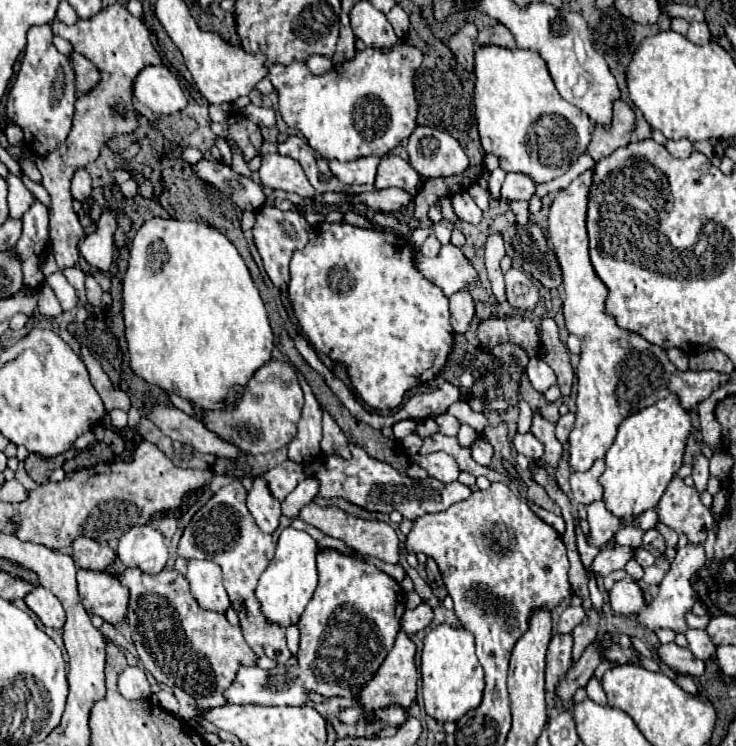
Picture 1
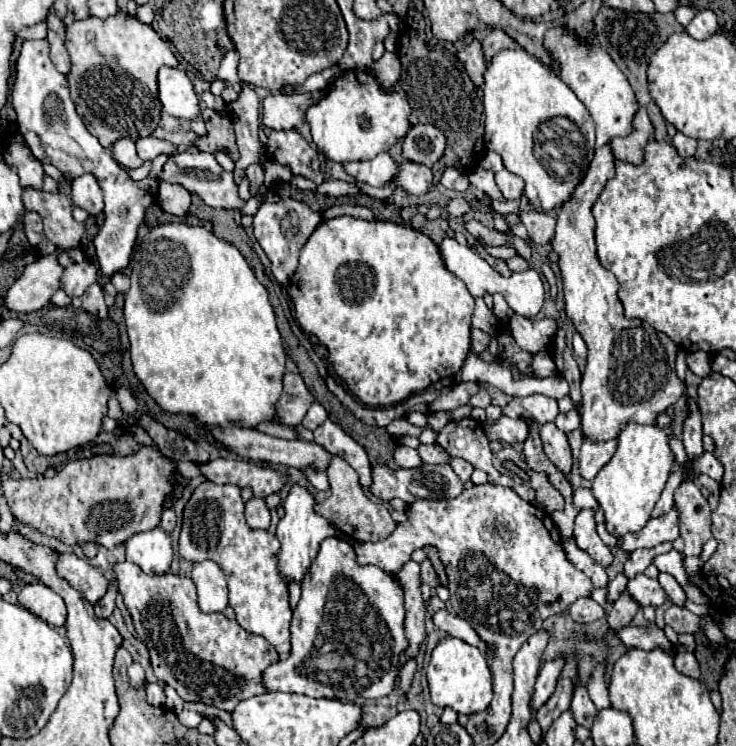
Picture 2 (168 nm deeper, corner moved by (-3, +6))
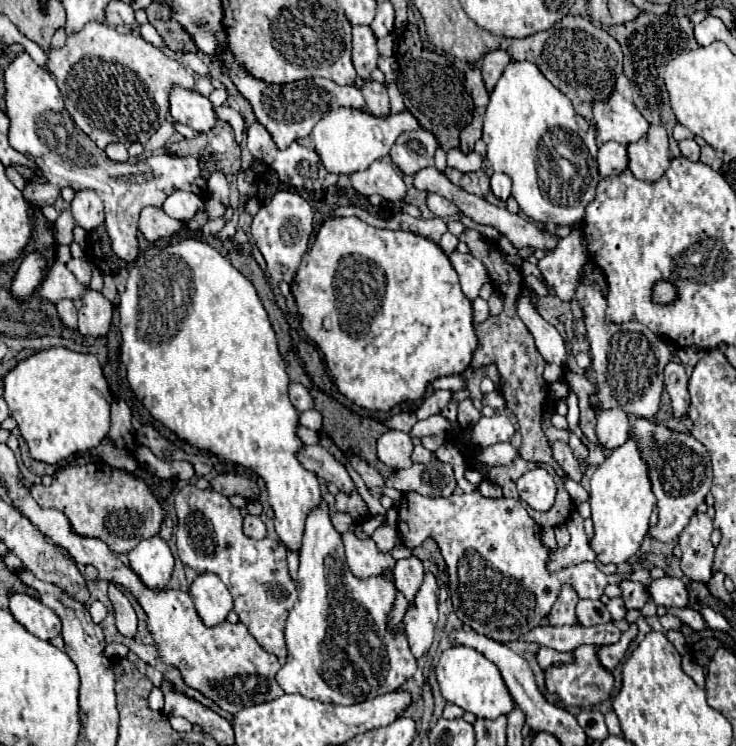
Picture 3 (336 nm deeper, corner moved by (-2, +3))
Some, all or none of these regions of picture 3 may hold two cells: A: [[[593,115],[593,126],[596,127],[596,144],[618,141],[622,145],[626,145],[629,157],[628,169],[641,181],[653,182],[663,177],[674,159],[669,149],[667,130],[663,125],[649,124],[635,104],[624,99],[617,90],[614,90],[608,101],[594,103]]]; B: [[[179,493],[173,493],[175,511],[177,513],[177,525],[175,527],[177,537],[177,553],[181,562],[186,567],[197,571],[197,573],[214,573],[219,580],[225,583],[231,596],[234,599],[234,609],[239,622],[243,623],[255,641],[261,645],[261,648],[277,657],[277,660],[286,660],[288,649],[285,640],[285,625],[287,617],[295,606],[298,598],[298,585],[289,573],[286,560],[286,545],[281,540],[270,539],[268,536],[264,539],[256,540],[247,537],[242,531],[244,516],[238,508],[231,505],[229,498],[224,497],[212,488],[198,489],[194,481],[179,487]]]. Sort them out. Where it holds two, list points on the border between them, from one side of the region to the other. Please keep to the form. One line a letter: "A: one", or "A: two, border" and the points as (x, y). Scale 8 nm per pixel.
A: two, border (650, 124), (644, 136), (627, 146)
B: one

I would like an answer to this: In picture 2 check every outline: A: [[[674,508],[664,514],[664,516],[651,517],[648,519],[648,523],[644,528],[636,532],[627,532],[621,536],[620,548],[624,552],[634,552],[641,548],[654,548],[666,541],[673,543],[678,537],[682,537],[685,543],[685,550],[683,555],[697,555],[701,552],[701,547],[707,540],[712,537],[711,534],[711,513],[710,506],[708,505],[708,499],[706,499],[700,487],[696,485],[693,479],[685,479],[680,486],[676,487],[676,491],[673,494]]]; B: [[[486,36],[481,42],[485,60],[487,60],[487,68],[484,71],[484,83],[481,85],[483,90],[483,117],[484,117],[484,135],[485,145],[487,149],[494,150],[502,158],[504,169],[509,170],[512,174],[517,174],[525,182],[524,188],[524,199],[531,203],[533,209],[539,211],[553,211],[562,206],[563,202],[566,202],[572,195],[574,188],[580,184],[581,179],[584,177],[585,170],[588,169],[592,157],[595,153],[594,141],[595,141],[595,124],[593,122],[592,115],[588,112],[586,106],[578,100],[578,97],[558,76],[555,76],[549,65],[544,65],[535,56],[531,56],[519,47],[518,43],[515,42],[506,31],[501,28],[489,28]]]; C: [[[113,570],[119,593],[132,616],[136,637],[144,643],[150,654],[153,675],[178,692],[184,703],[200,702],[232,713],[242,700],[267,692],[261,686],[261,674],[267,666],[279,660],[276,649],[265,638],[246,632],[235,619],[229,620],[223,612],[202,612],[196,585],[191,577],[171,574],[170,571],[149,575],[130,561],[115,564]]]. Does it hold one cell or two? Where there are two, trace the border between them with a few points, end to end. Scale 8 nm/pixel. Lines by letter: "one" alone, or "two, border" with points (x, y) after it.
A: two, border (674, 508), (677, 513), (679, 536)
B: two, border (518, 47), (500, 49), (487, 61)
C: one

